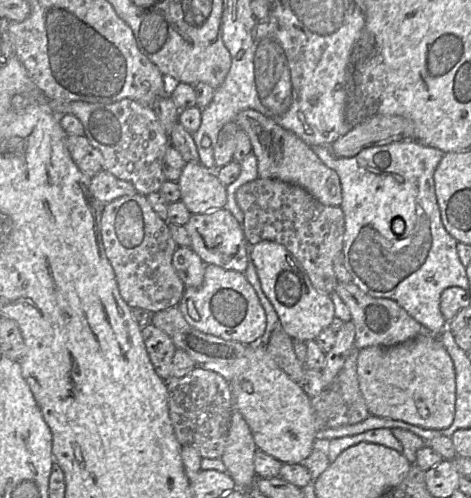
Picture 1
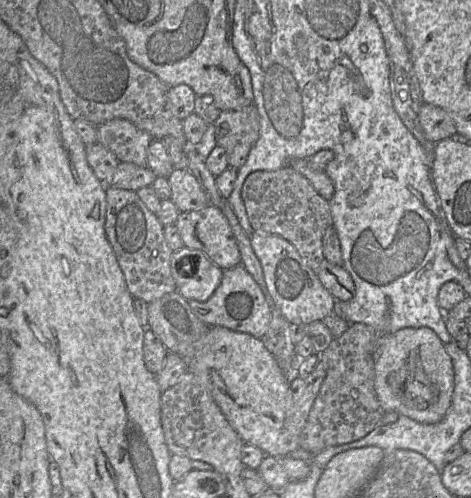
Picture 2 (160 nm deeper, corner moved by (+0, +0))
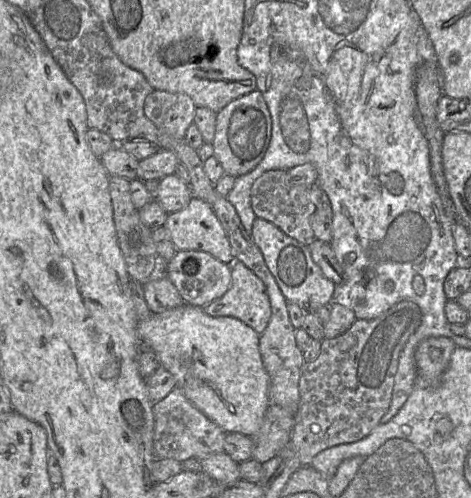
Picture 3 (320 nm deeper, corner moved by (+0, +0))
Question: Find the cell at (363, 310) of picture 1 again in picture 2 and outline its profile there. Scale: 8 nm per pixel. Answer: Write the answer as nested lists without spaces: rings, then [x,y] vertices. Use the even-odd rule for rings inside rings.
[[[324,259],[317,270],[317,276],[335,300],[346,302],[353,298],[355,285],[351,275],[343,266],[332,264]]]

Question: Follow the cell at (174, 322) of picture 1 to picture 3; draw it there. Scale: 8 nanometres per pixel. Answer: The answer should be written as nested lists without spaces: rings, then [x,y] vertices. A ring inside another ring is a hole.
[[[168,277],[144,284],[143,291],[151,314],[162,313],[186,304]]]

